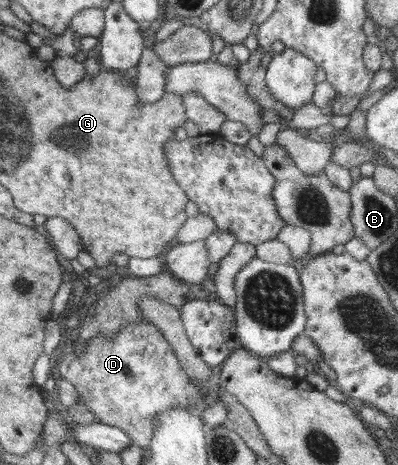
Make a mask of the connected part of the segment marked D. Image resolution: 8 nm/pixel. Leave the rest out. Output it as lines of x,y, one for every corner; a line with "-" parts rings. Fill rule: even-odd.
149,322
119,329
119,333
113,339
95,337
91,339
91,343
87,343
81,355
75,355
68,347
65,347
56,357
55,362
59,367
61,378
68,380
75,387
78,397
84,401
97,423
126,431
133,445
143,449
151,443
151,436
154,435
154,421
161,412
171,408
189,408
193,403
202,401
207,403
209,400
208,395
202,394
203,391
193,384
177,363
173,349
161,335
161,330

